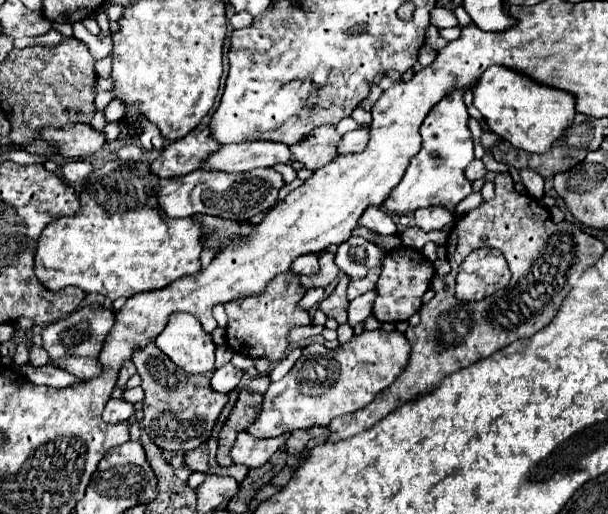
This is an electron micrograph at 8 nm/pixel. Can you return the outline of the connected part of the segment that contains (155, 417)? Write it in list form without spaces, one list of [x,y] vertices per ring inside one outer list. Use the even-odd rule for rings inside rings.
[[[150,341],[146,347],[134,351],[132,361],[142,377],[144,397],[144,429],[166,453],[186,453],[210,439],[212,429],[228,403],[228,397],[210,387],[210,373],[190,375],[176,367],[158,347]]]

